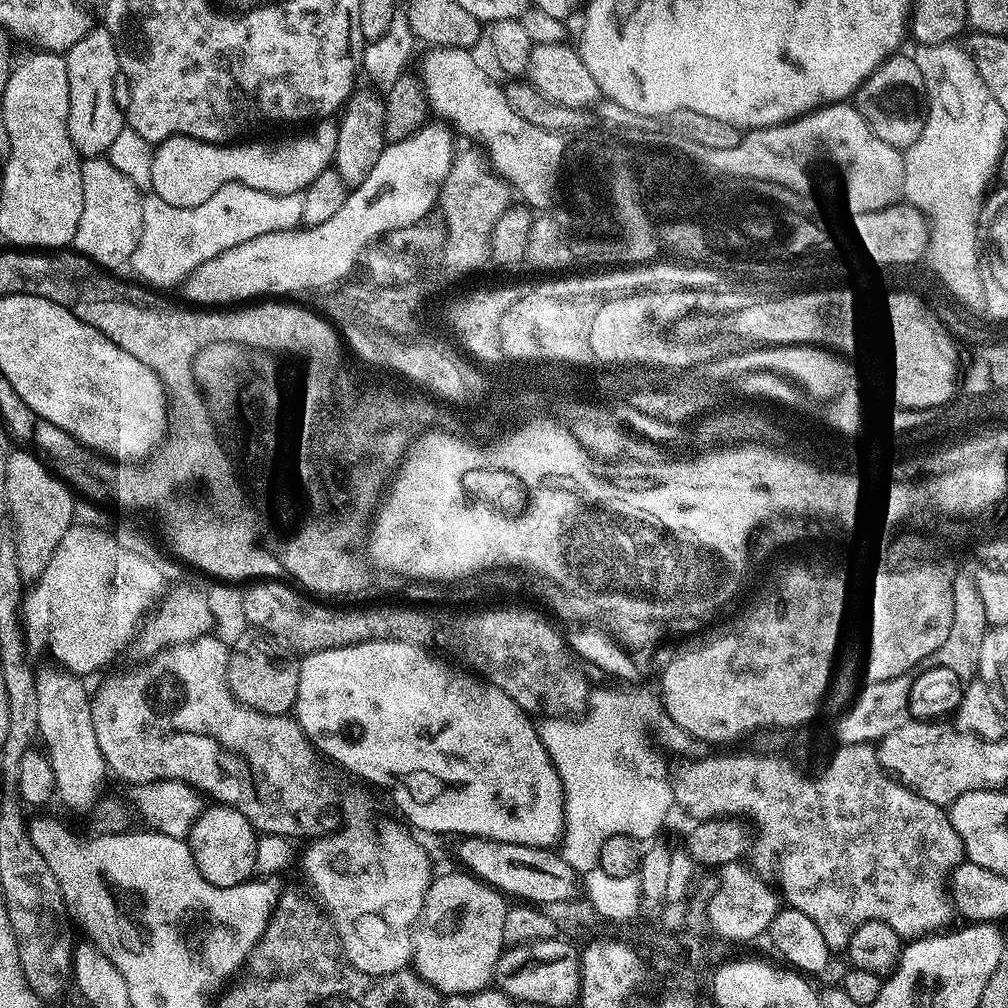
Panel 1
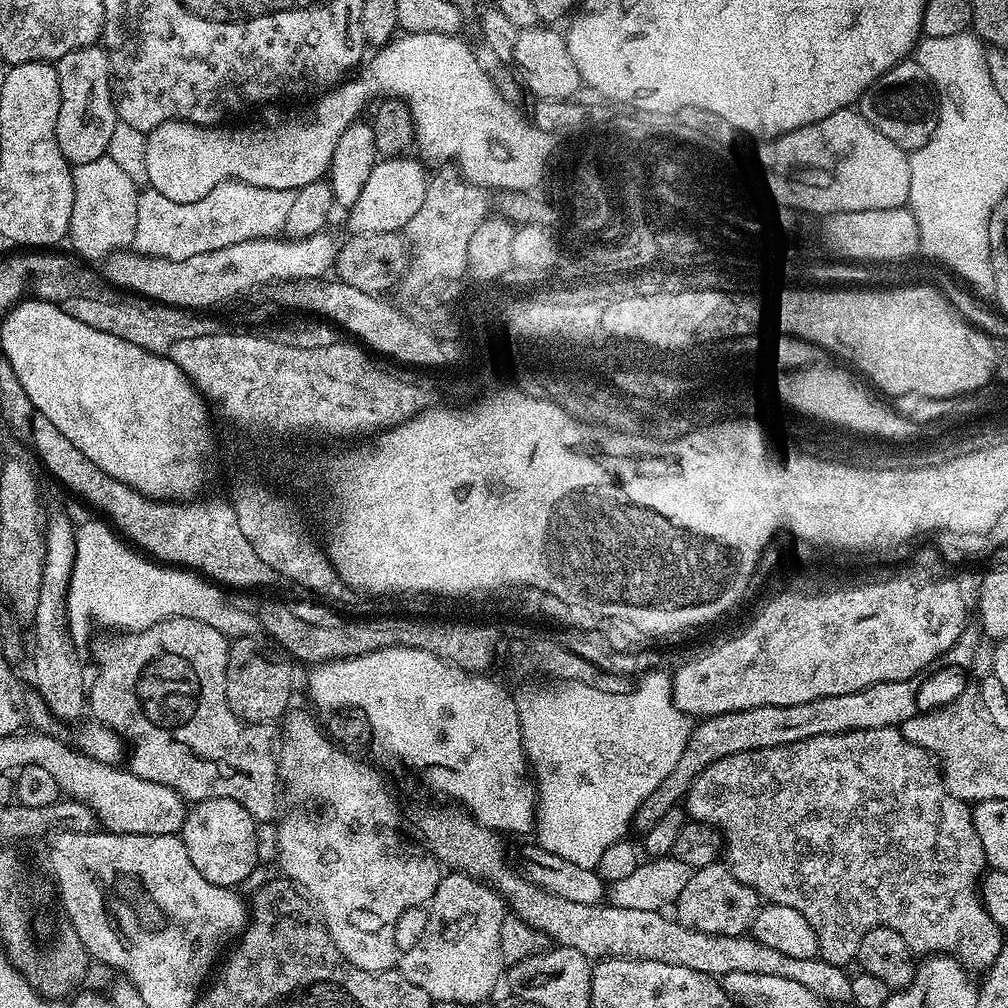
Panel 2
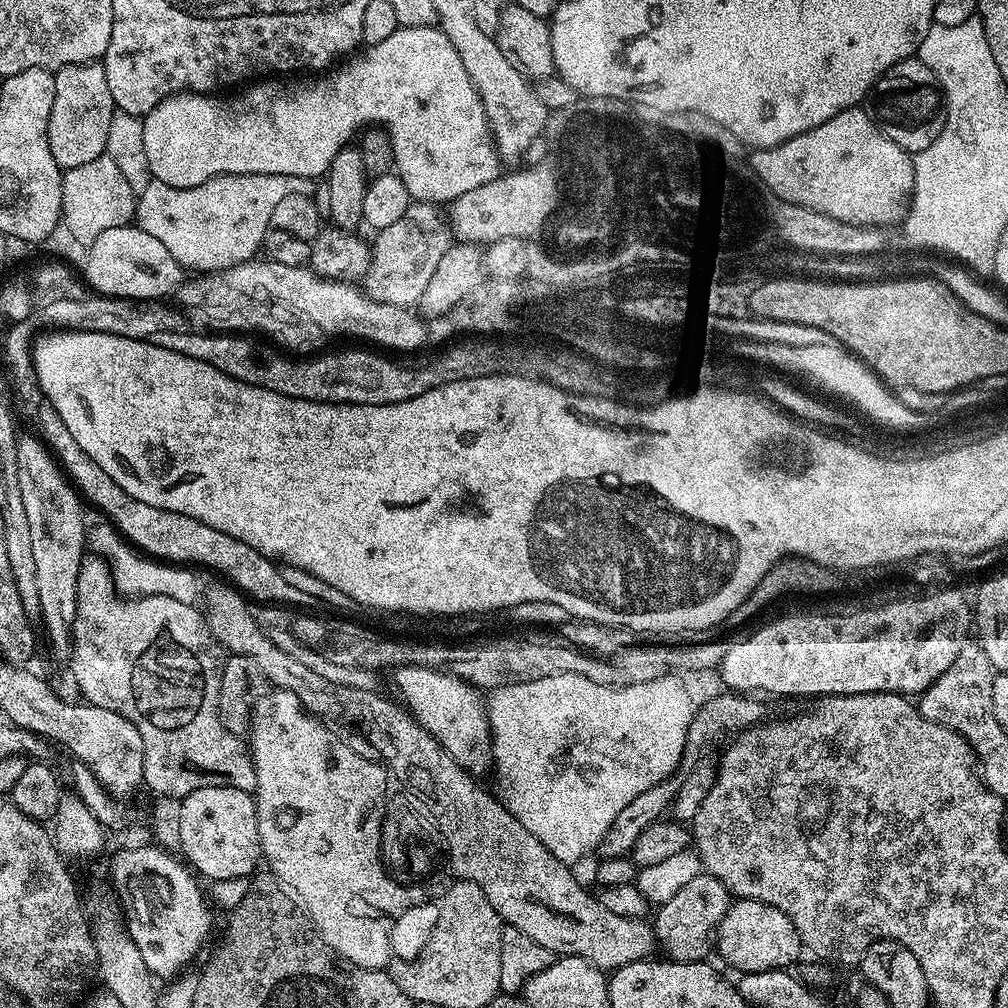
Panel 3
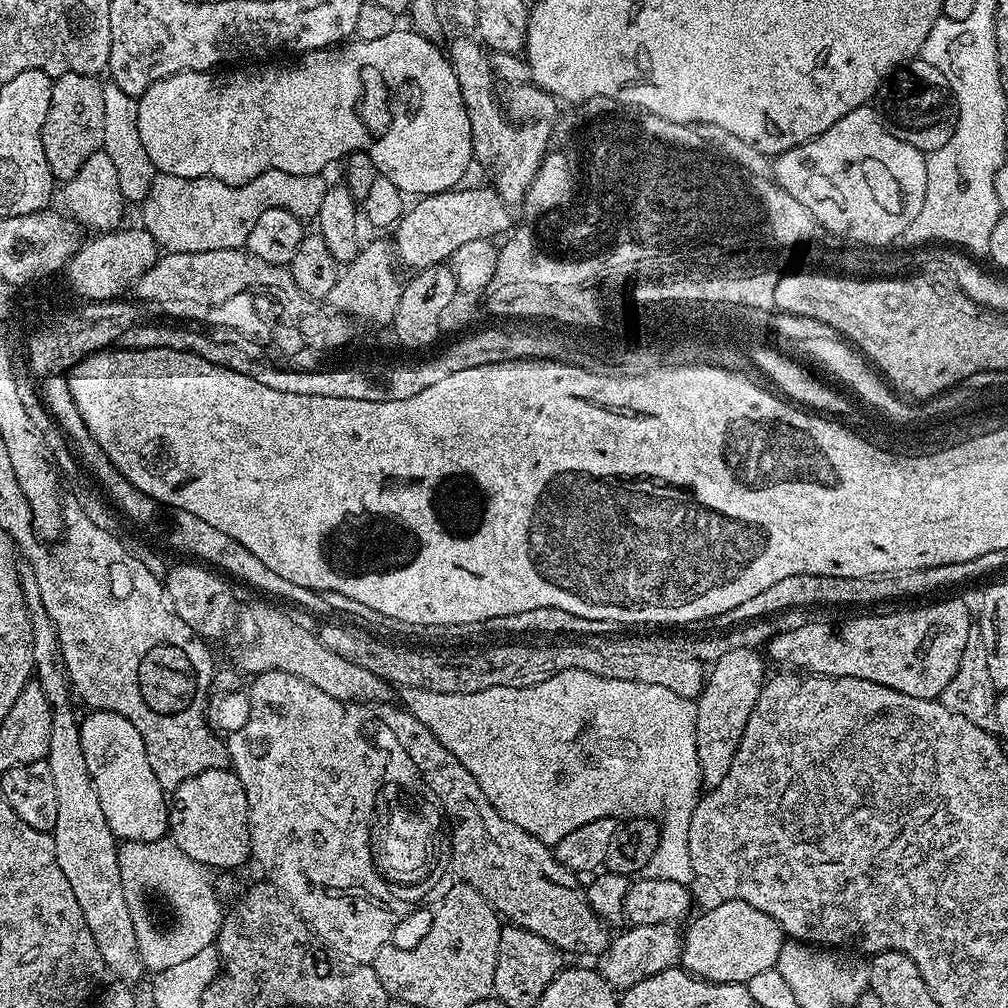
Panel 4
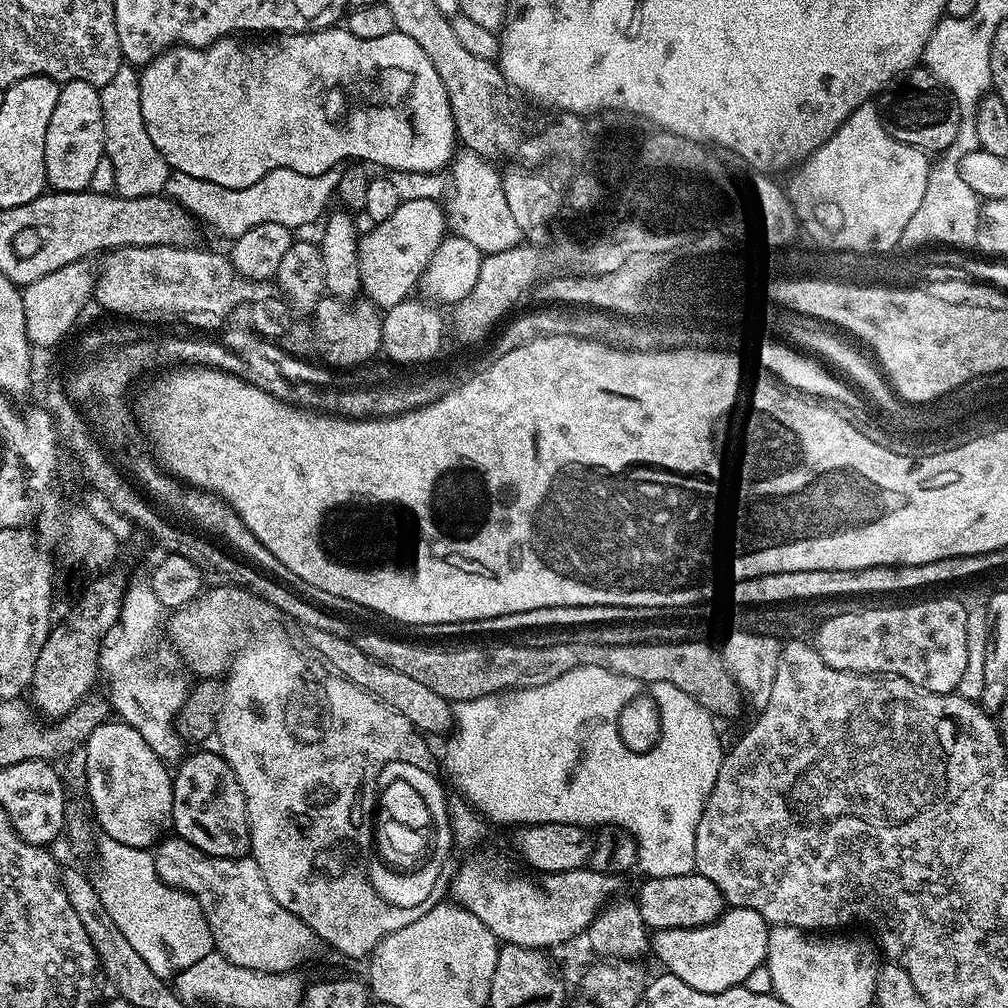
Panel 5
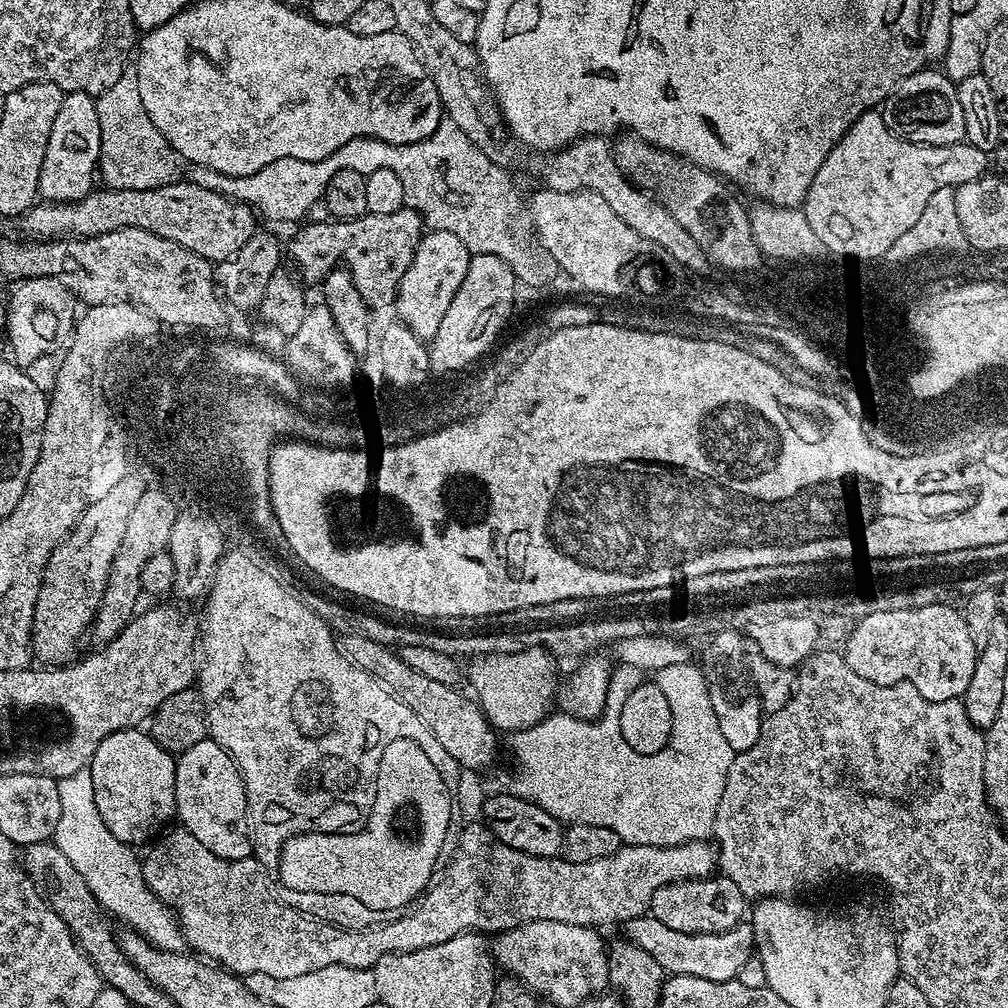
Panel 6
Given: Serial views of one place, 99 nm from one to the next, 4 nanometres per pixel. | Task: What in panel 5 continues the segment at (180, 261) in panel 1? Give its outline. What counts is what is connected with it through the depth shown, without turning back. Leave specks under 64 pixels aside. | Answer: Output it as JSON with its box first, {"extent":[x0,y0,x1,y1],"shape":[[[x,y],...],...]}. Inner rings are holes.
{"extent":[163,166,342,238],"shape":[[[340,166],[317,176],[279,168],[266,174],[249,188],[227,188],[214,182],[206,182],[202,178],[190,178],[190,174],[169,171],[163,195],[175,204],[180,204],[201,225],[209,224],[218,235],[235,238],[262,222],[278,222],[287,228],[299,230],[314,223],[316,219],[319,221],[325,215],[324,207],[327,206],[328,199],[333,199],[338,178],[342,178]]]}

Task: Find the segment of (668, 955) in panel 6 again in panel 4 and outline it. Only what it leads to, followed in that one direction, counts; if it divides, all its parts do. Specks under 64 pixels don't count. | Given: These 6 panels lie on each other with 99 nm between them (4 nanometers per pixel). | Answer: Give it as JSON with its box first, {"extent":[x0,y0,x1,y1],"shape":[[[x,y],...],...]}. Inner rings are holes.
{"extent":[679,900,786,985],"shape":[[[720,900],[709,912],[695,916],[682,932],[679,967],[685,972],[715,984],[747,985],[754,974],[776,966],[786,937],[770,914],[762,914],[762,910],[754,910],[741,900]]]}

